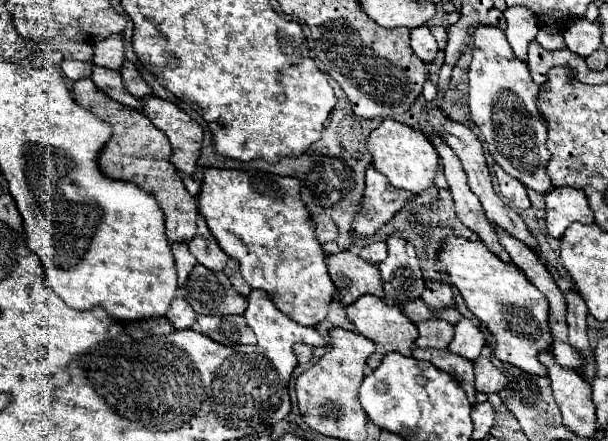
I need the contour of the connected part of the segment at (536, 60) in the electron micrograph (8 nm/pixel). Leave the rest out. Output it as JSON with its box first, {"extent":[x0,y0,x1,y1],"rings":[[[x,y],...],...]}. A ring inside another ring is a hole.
{"extent":[528,41,576,89],"rings":[[[530,41],[528,45],[528,67],[530,67],[530,75],[536,81],[536,85],[540,89],[544,89],[546,85],[546,75],[548,75],[548,65],[564,65],[568,67],[568,55],[576,55],[570,49],[560,49],[560,51],[546,51],[538,45],[538,41]]]}

